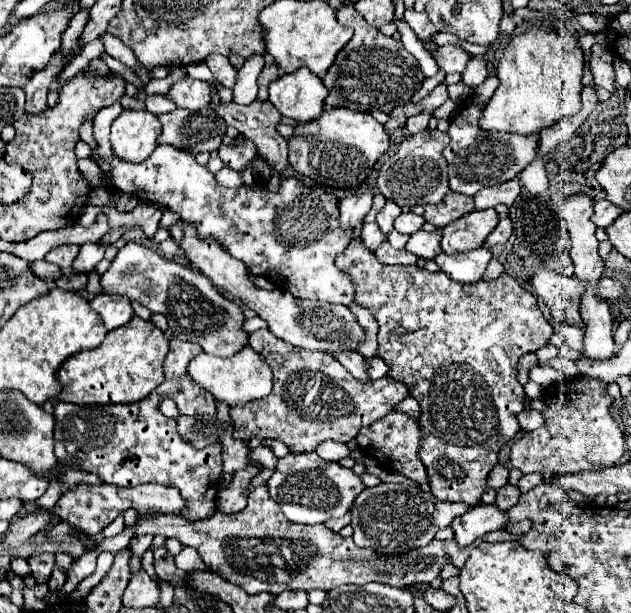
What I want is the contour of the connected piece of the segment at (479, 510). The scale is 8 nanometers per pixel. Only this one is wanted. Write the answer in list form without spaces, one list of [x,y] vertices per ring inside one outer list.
[[[476,505],[464,515],[456,517],[450,527],[456,533],[458,547],[464,549],[492,531],[506,529],[508,523],[510,523],[508,513],[496,509],[496,505]]]

